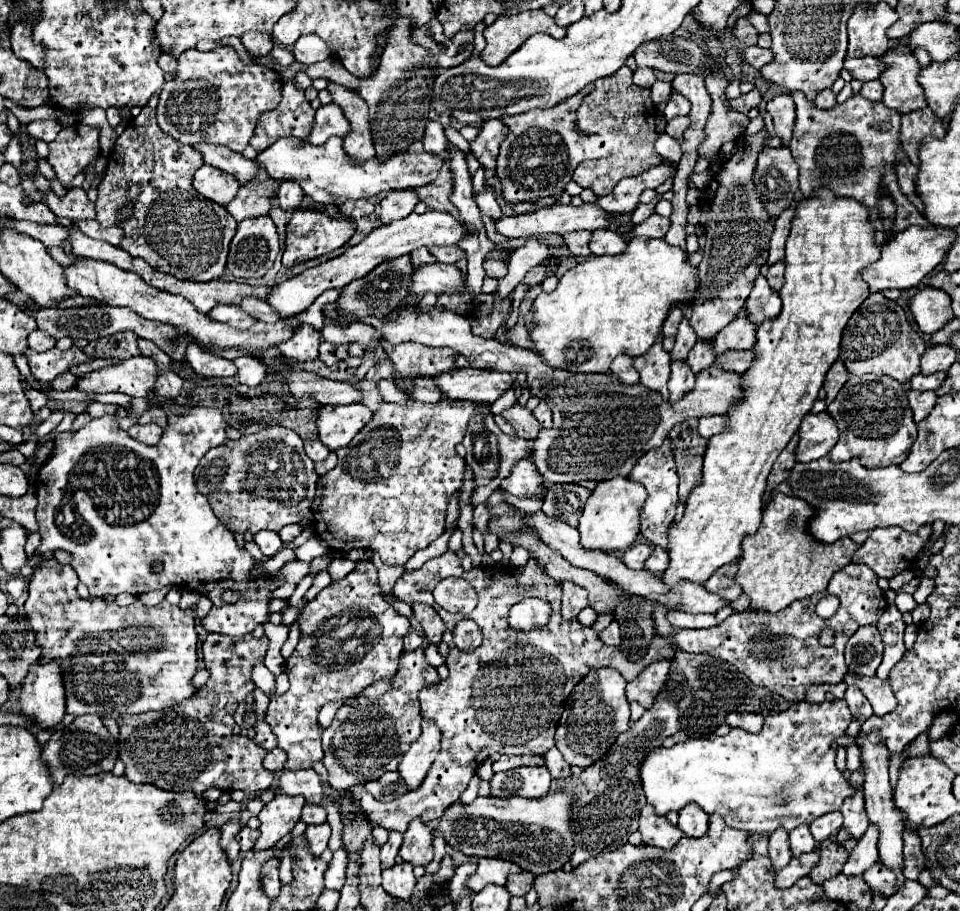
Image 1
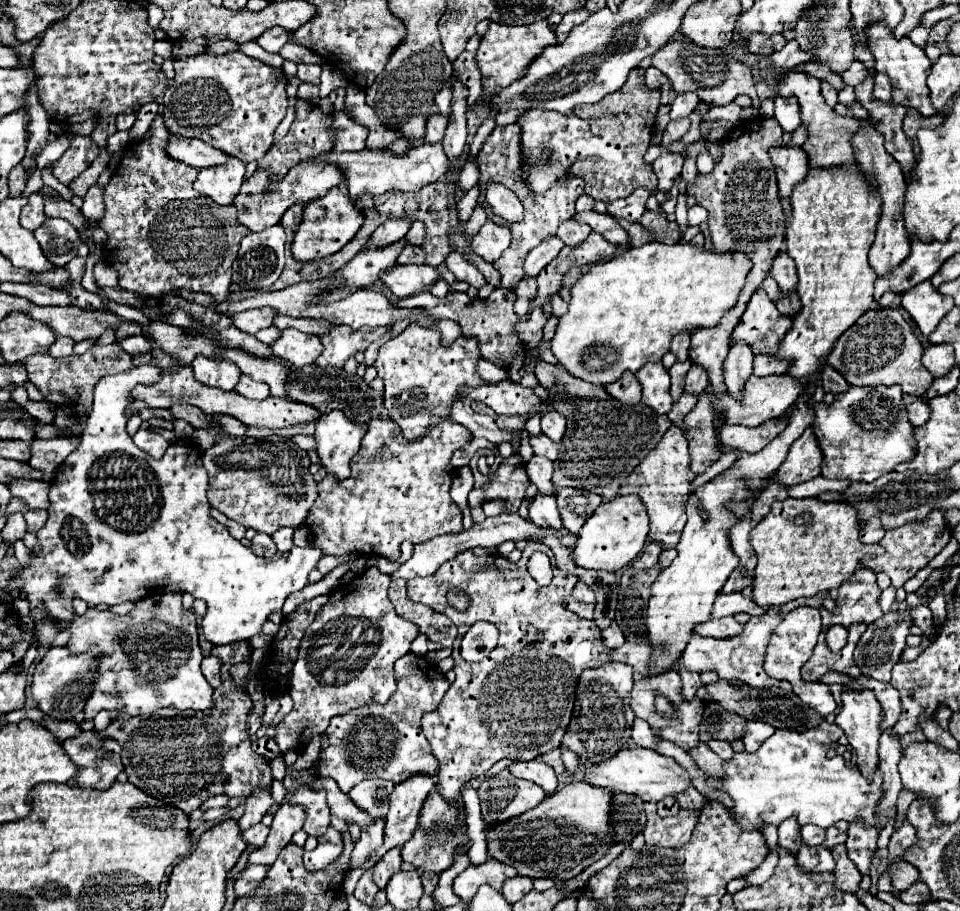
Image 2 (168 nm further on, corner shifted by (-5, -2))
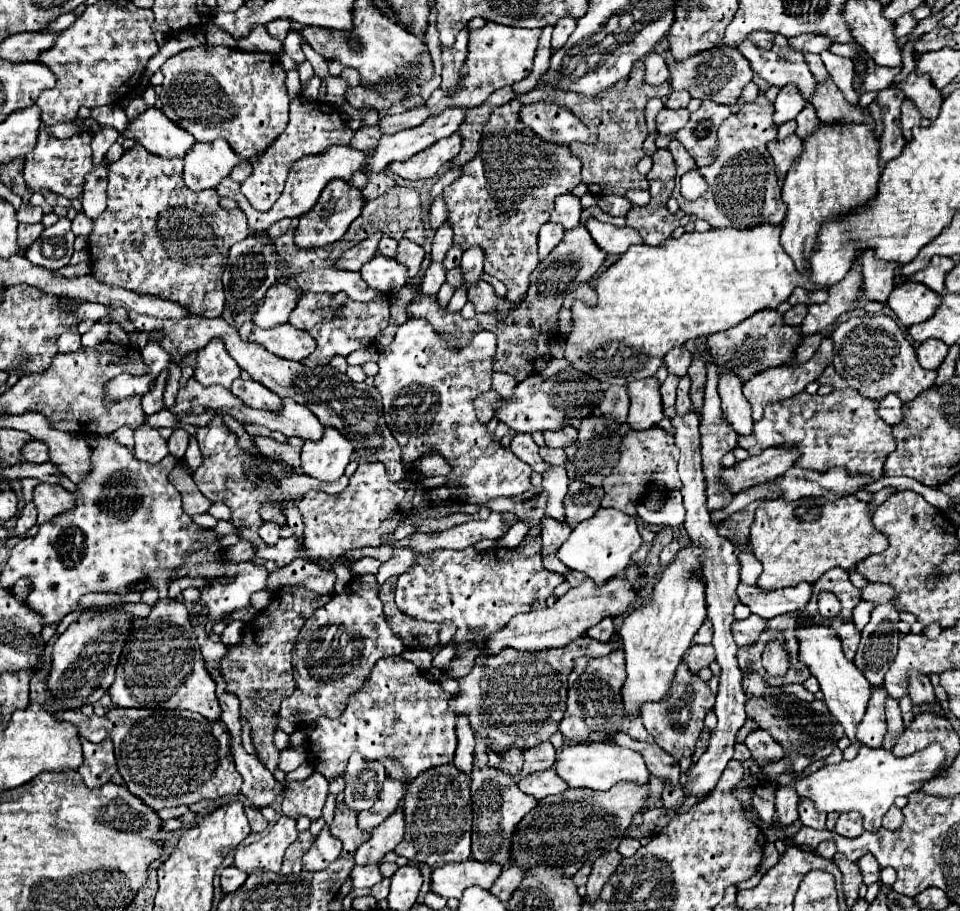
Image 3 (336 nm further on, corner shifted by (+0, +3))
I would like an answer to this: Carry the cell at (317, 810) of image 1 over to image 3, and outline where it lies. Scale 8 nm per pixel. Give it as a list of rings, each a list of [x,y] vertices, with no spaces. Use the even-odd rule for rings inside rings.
[[[315,771],[311,777],[303,781],[291,781],[285,787],[281,809],[287,817],[307,815],[311,821],[315,821],[321,817],[325,797],[327,797],[327,779]]]

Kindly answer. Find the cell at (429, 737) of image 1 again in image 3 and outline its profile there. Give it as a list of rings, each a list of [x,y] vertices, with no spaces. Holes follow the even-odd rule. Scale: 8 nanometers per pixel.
[[[401,807],[391,817],[387,817],[379,827],[371,831],[371,839],[365,841],[355,851],[355,865],[371,865],[379,863],[389,851],[397,847],[397,843],[403,839],[403,813]]]

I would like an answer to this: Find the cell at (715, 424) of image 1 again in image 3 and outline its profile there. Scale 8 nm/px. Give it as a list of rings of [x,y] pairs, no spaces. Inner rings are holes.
[[[855,389],[833,391],[829,395],[807,395],[803,391],[781,403],[767,405],[763,419],[755,423],[755,433],[741,437],[739,445],[751,455],[761,455],[769,447],[797,447],[801,455],[795,467],[821,473],[831,467],[845,467],[851,475],[875,475],[879,479],[887,455],[895,451],[895,439],[891,425],[875,415],[875,405],[879,403],[863,399]]]

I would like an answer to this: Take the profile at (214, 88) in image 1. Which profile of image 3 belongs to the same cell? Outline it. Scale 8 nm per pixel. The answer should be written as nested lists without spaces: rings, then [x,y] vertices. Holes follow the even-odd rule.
[[[199,45],[169,57],[161,73],[165,77],[159,93],[163,113],[197,141],[225,139],[243,159],[261,155],[289,123],[285,71],[277,55]]]

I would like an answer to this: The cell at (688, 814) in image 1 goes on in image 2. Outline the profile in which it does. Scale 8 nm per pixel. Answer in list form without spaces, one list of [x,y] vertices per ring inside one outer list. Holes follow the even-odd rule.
[[[688,788],[688,792],[684,792],[684,796],[676,796],[676,800],[678,800],[678,804],[682,806],[682,808],[686,808],[688,812],[700,812],[702,808],[704,808],[704,804],[708,802],[698,790],[694,790],[694,788]]]

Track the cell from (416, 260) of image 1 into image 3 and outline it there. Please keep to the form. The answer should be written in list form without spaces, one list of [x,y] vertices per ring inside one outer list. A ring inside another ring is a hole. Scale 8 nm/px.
[[[381,237],[381,241],[379,241],[379,245],[377,245],[377,249],[379,249],[379,253],[383,253],[385,257],[395,257],[395,251],[397,251],[397,241],[395,239],[391,239],[391,237]]]

